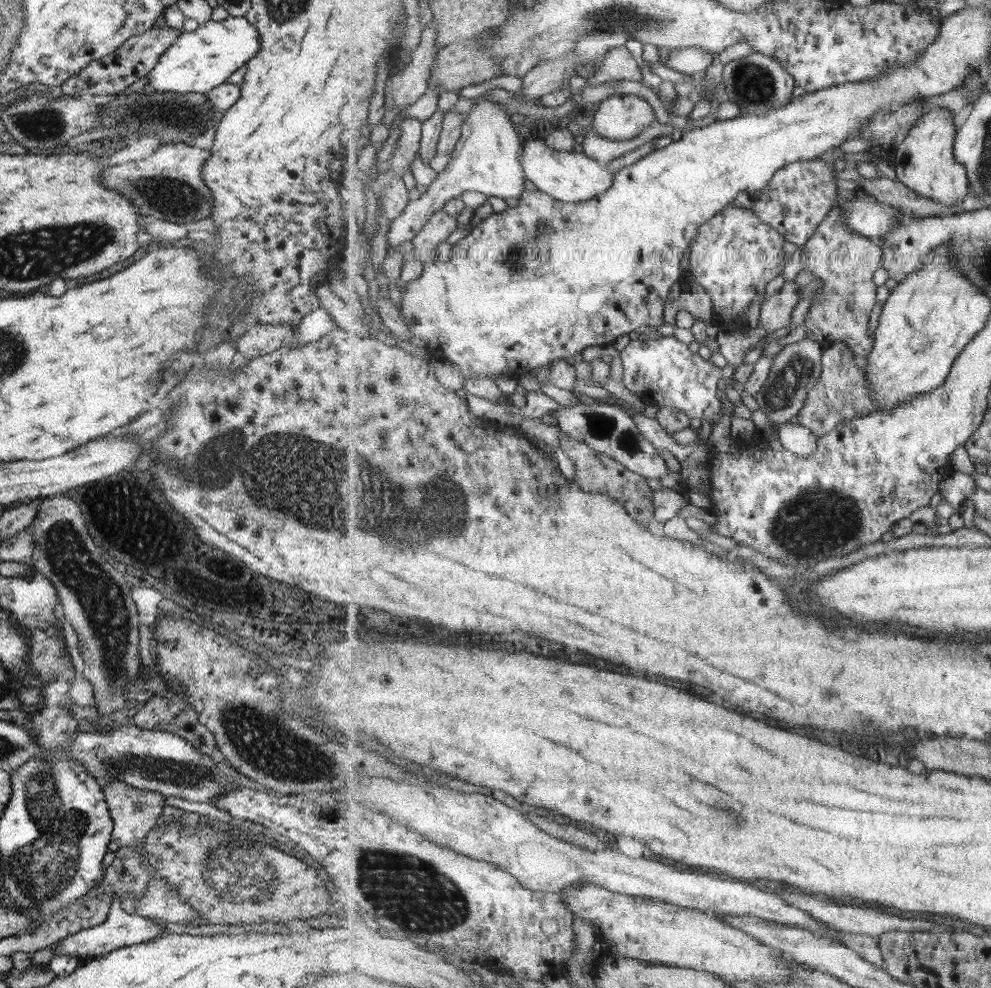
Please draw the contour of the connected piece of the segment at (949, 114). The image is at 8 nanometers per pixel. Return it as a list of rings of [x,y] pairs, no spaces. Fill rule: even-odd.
[[[946,107],[925,113],[924,117],[916,122],[903,142],[895,147],[894,159],[897,179],[903,181],[911,192],[917,192],[919,196],[933,200],[933,202],[944,205],[958,205],[965,202],[965,198],[971,191],[970,176],[967,167],[956,159],[954,147],[956,138],[958,138],[957,124],[955,124],[955,114],[951,110]]]

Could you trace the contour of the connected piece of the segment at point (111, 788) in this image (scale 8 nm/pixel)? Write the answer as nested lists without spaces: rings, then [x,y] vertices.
[[[117,777],[109,779],[101,787],[112,820],[110,840],[115,840],[120,848],[131,847],[132,849],[138,849],[147,831],[157,824],[157,820],[163,815],[164,809],[166,809],[163,804],[165,797],[158,792],[136,789]]]

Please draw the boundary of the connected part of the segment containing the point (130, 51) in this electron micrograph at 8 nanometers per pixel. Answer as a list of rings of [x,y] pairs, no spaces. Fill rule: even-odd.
[[[153,26],[140,35],[129,37],[121,46],[118,46],[114,52],[89,62],[78,73],[63,81],[57,88],[58,92],[68,94],[72,98],[80,97],[82,94],[102,95],[117,94],[122,92],[127,86],[143,78],[157,63],[159,56],[164,54],[164,50],[176,40],[182,30],[169,26]]]

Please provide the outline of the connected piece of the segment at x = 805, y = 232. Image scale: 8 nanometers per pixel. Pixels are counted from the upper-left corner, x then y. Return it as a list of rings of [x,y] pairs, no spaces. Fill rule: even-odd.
[[[821,159],[799,161],[776,172],[767,188],[749,193],[750,203],[747,206],[776,228],[787,241],[801,247],[809,242],[817,227],[831,212],[840,191],[835,162],[828,163]]]

